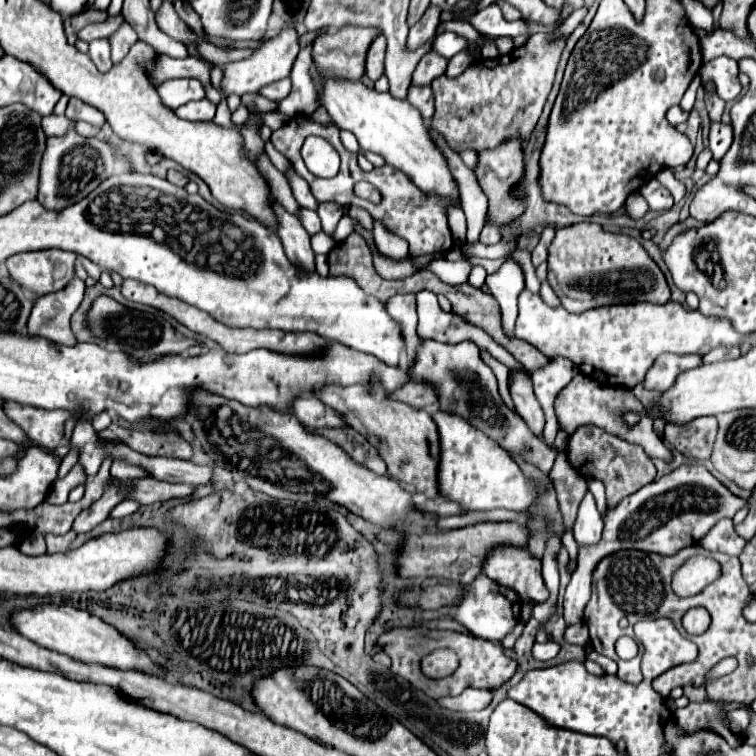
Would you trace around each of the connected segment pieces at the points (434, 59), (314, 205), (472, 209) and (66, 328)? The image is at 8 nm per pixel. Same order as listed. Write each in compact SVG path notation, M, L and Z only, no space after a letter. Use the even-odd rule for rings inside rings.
M428 52L416 66L412 84L430 84L434 78L442 76L446 72L446 68L448 68L448 58L436 54L436 52Z
M290 168L290 172L288 172L288 178L290 178L290 186L292 186L292 190L294 190L294 198L296 198L296 202L302 206L302 208L308 208L308 210L318 210L318 202L314 200L314 196L312 196L312 192L310 192L310 186L296 174L296 170L292 170Z
M428 128L428 130L430 130L434 144L440 148L444 158L448 160L448 168L459 185L461 208L467 223L466 240L468 243L478 242L479 235L485 225L488 199L482 192L474 172L465 166L462 158L454 150L448 148L446 140L434 128Z
M74 278L68 288L40 296L28 318L28 334L50 340L58 346L74 346L76 338L70 330L70 316L80 306L84 282Z

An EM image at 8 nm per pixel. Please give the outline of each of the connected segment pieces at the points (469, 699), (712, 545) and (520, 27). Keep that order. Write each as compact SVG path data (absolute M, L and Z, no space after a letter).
M468 688L464 694L456 698L440 698L440 704L448 710L456 712L474 712L474 710L484 710L492 702L492 692L490 690L476 690Z
M724 518L718 524L714 524L712 530L704 538L700 538L698 544L704 546L706 550L712 550L712 552L724 552L728 556L740 556L746 540L736 534L736 530L732 528L732 520Z
M490 4L488 8L480 10L478 14L470 14L470 18L466 18L468 24L472 24L480 34L488 34L488 36L518 36L518 34L528 34L528 28L524 26L522 20L518 22L508 22L502 18L500 10L496 4Z

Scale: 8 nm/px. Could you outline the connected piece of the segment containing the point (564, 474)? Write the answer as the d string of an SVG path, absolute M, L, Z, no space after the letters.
M558 452L558 460L554 464L554 470L548 476L554 482L554 490L556 490L560 510L562 510L562 516L564 516L564 526L572 528L580 500L584 498L584 494L588 490L586 480L578 474L578 470L574 470L570 466L564 452Z

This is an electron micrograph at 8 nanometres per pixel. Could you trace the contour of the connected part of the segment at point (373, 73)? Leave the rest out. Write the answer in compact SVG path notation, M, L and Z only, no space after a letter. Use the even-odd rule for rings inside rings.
M380 34L372 42L368 50L368 58L366 58L366 76L374 82L384 74L384 54L386 54L386 38L384 34Z

